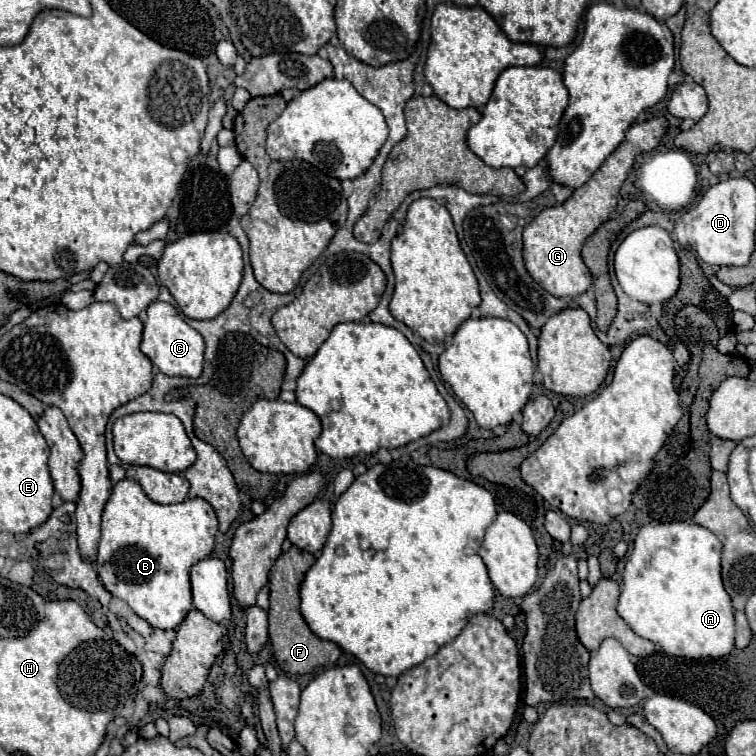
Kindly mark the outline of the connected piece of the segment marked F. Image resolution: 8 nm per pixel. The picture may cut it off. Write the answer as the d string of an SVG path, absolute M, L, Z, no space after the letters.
M291 547L287 553L283 553L275 565L271 567L269 573L269 583L271 583L271 595L269 595L269 639L271 639L271 647L273 647L273 657L275 663L281 671L285 671L287 675L305 675L311 673L319 667L325 667L327 663L335 663L341 655L341 649L331 643L331 641L323 641L319 639L305 623L301 609L299 609L299 589L301 589L301 581L307 573L307 569L315 563L315 555L307 553L303 555L301 549Z

